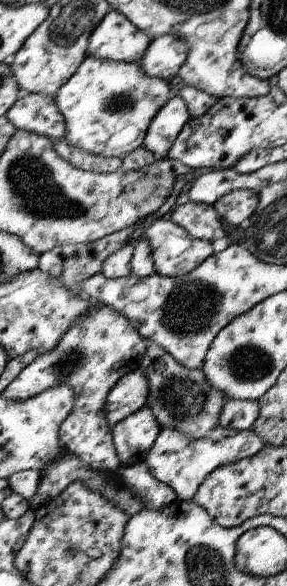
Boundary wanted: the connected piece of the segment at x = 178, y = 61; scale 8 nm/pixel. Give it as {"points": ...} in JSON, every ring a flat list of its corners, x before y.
{"points":[[171,33,152,40,148,52,140,59,139,65,149,77,169,79,180,72,188,60,189,52,188,42,183,37]]}

